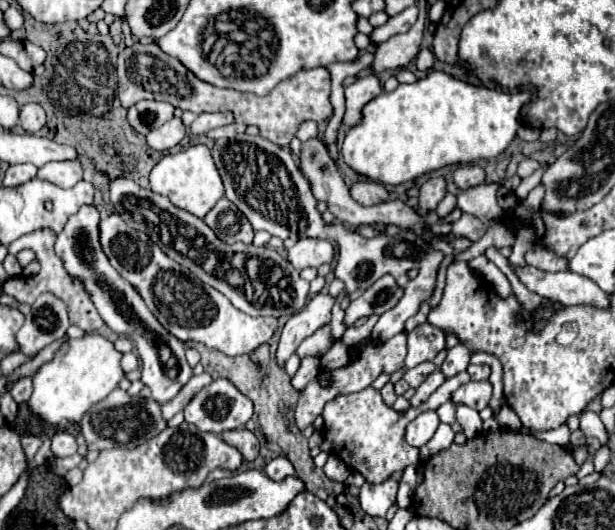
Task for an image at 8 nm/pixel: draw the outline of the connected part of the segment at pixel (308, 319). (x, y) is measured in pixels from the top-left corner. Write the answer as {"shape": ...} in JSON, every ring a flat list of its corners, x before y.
{"shape":[[318,293,316,297,312,297,306,307,292,315,284,329,282,329,282,337,276,349,276,363,280,367,286,365,286,361,290,359,290,355,296,353,296,347,308,337,312,335,318,327,330,323,330,309,334,305,336,299,332,299,328,293]]}

